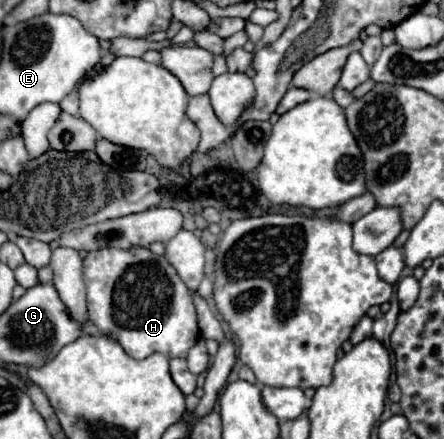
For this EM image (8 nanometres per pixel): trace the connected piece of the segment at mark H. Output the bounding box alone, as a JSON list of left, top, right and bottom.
[85,248,199,358]

